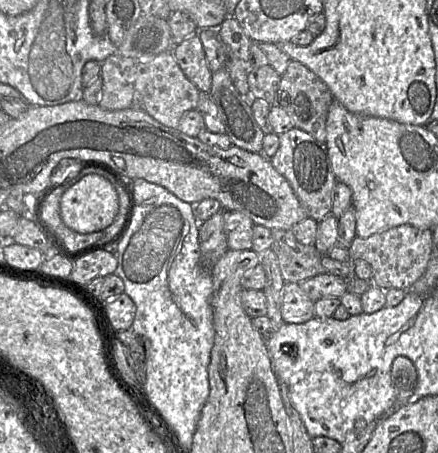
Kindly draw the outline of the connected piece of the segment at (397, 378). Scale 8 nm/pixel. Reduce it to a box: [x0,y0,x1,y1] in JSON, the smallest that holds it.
[390,356,418,412]

